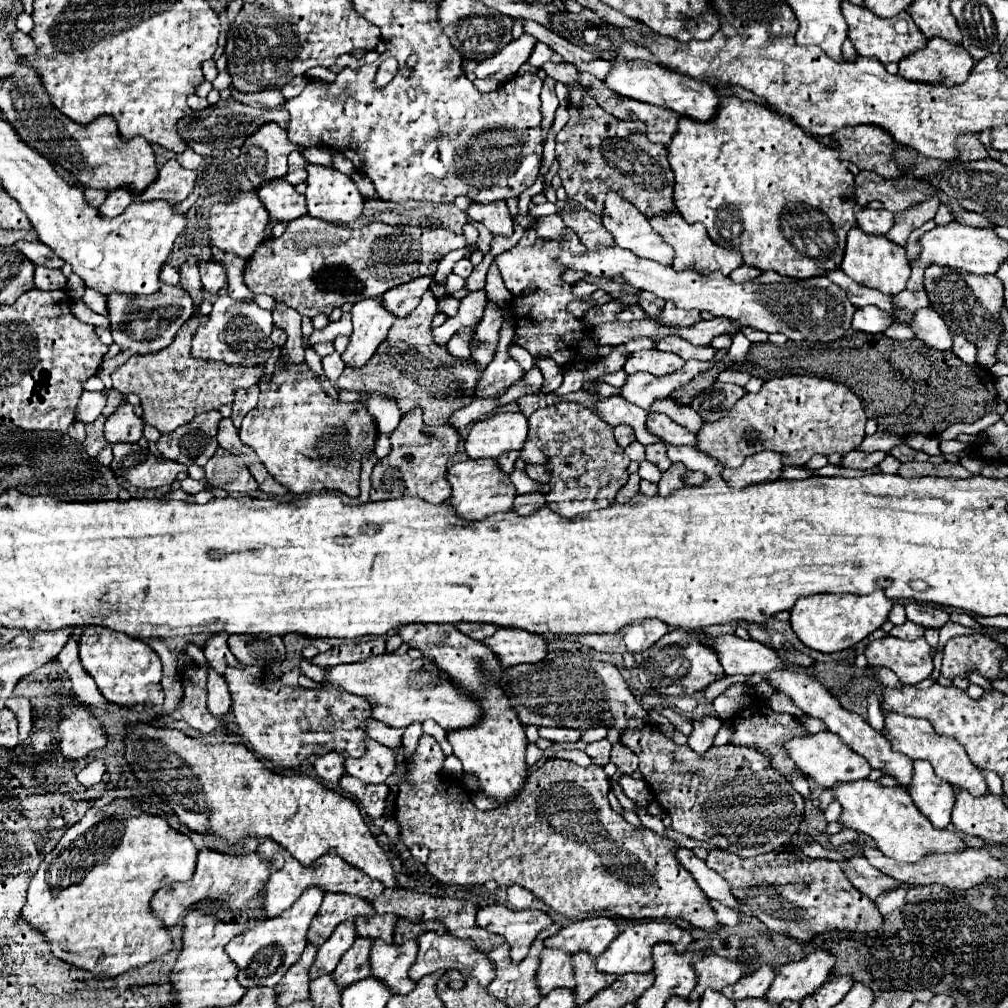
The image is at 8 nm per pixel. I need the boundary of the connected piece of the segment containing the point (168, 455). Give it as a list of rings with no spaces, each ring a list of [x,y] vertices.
[[[217,409],[205,411],[193,421],[181,425],[173,433],[163,433],[157,441],[157,449],[165,459],[183,463],[183,465],[199,465],[215,453],[217,445],[217,421],[221,421],[221,413]]]

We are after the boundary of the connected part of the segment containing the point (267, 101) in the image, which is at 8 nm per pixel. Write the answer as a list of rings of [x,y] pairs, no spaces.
[[[231,87],[231,95],[241,101],[241,103],[247,103],[247,105],[253,105],[253,107],[267,107],[267,109],[273,109],[273,107],[279,107],[279,105],[285,105],[285,97],[281,97],[279,91],[261,91],[261,93],[251,93],[251,95],[245,95],[245,93],[239,93]]]

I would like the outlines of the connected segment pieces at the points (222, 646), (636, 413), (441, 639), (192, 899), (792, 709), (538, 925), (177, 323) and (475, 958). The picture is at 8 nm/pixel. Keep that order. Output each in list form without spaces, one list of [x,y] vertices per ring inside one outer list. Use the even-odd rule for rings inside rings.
[[[217,633],[217,637],[211,637],[211,639],[205,643],[203,653],[205,653],[209,665],[211,665],[217,673],[221,673],[221,675],[223,675],[223,671],[225,671],[227,665],[239,665],[239,667],[243,667],[243,665],[233,657],[233,653],[229,651],[225,633]]]
[[[615,395],[615,397],[609,397],[609,399],[601,399],[597,403],[597,411],[611,427],[615,427],[619,423],[631,425],[639,443],[649,445],[649,443],[655,441],[655,437],[649,435],[647,429],[645,429],[645,415],[649,415],[649,413],[645,409],[641,409],[639,405],[629,403],[621,395]]]
[[[405,625],[399,633],[409,647],[421,651],[425,659],[435,661],[435,665],[449,675],[457,689],[477,701],[481,709],[481,719],[475,725],[447,733],[447,741],[453,747],[453,755],[463,763],[463,771],[477,775],[481,791],[489,797],[503,803],[515,799],[527,779],[527,737],[525,727],[519,721],[517,711],[509,705],[509,697],[501,685],[505,669],[501,661],[497,661],[497,655],[489,653],[489,647],[483,641],[463,635],[455,625]]]
[[[201,849],[195,875],[187,883],[173,883],[165,889],[159,889],[151,899],[151,907],[165,927],[177,925],[177,919],[181,917],[181,913],[203,899],[221,899],[231,909],[241,909],[265,887],[265,881],[269,879],[269,873],[271,873],[269,867],[271,867],[269,861],[257,851],[233,855],[233,853],[213,851],[213,849]]]
[[[773,693],[773,695],[767,699],[767,703],[769,703],[769,707],[771,707],[773,711],[777,711],[777,713],[789,713],[789,715],[795,715],[795,717],[803,717],[801,709],[797,709],[797,707],[789,701],[789,697],[785,697],[785,695],[781,695],[781,693]]]
[[[489,905],[479,909],[477,925],[491,933],[503,935],[505,941],[511,945],[513,963],[519,963],[523,957],[527,957],[529,947],[539,931],[553,925],[553,919],[549,913],[537,909],[513,911],[505,905]]]
[[[161,283],[161,289],[149,297],[125,297],[125,293],[113,293],[113,297],[107,297],[107,311],[111,319],[113,341],[121,345],[121,353],[113,359],[103,361],[97,375],[103,379],[105,389],[111,389],[111,379],[109,379],[111,371],[115,371],[131,355],[137,355],[137,353],[145,355],[145,353],[155,353],[165,349],[173,341],[179,327],[191,317],[193,303],[191,303],[191,297],[185,295],[185,291],[179,285],[173,287],[173,285]]]
[[[435,931],[423,933],[419,937],[419,955],[417,955],[415,965],[409,969],[409,977],[413,977],[413,981],[419,981],[421,977],[441,971],[441,969],[447,969],[447,971],[457,969],[465,975],[477,977],[477,981],[485,987],[493,981],[493,973],[495,973],[493,961],[489,961],[489,957],[485,957],[485,953],[481,953],[479,949],[473,949],[473,941],[461,941],[459,937],[453,937],[451,933],[443,933],[443,935],[437,935]]]

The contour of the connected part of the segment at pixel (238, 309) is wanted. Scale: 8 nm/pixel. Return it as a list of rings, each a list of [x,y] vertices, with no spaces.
[[[219,295],[213,303],[209,321],[201,325],[193,337],[193,357],[217,359],[225,363],[259,365],[265,363],[273,347],[271,339],[271,311],[261,309],[253,301],[235,301],[229,295]]]

